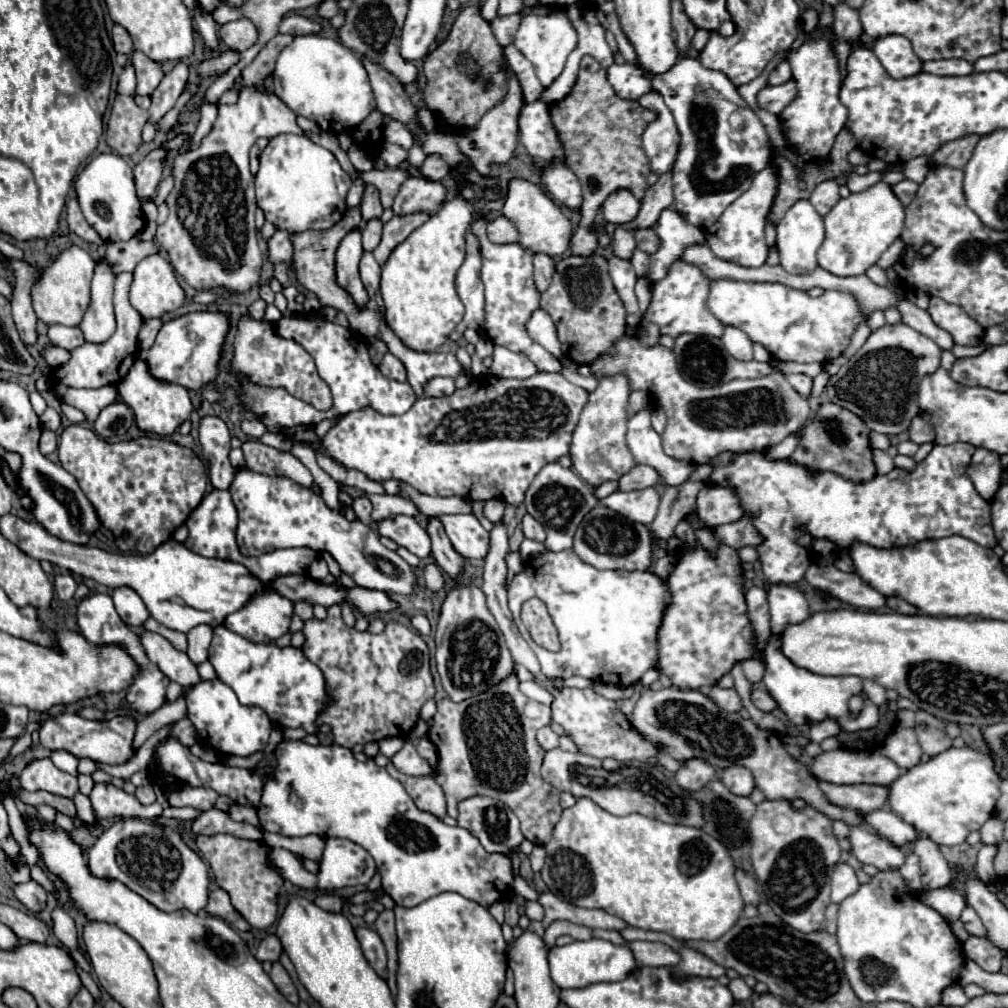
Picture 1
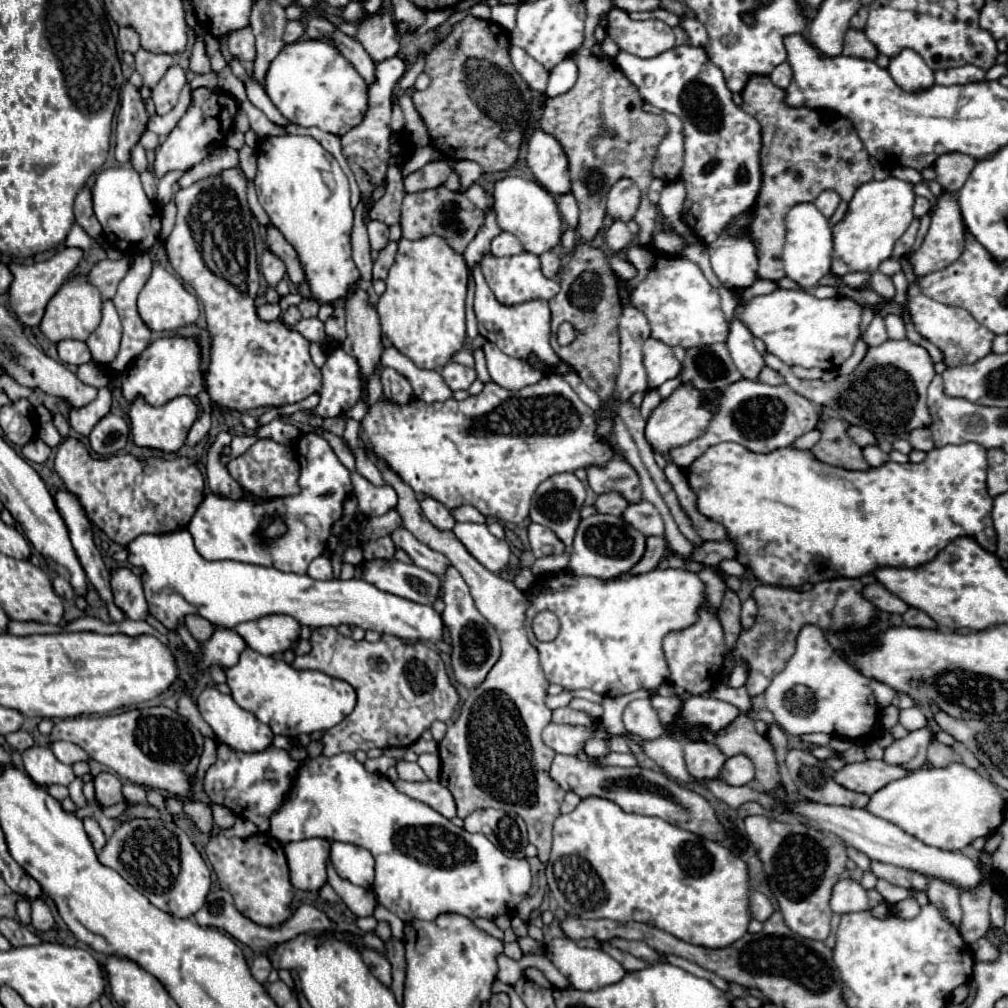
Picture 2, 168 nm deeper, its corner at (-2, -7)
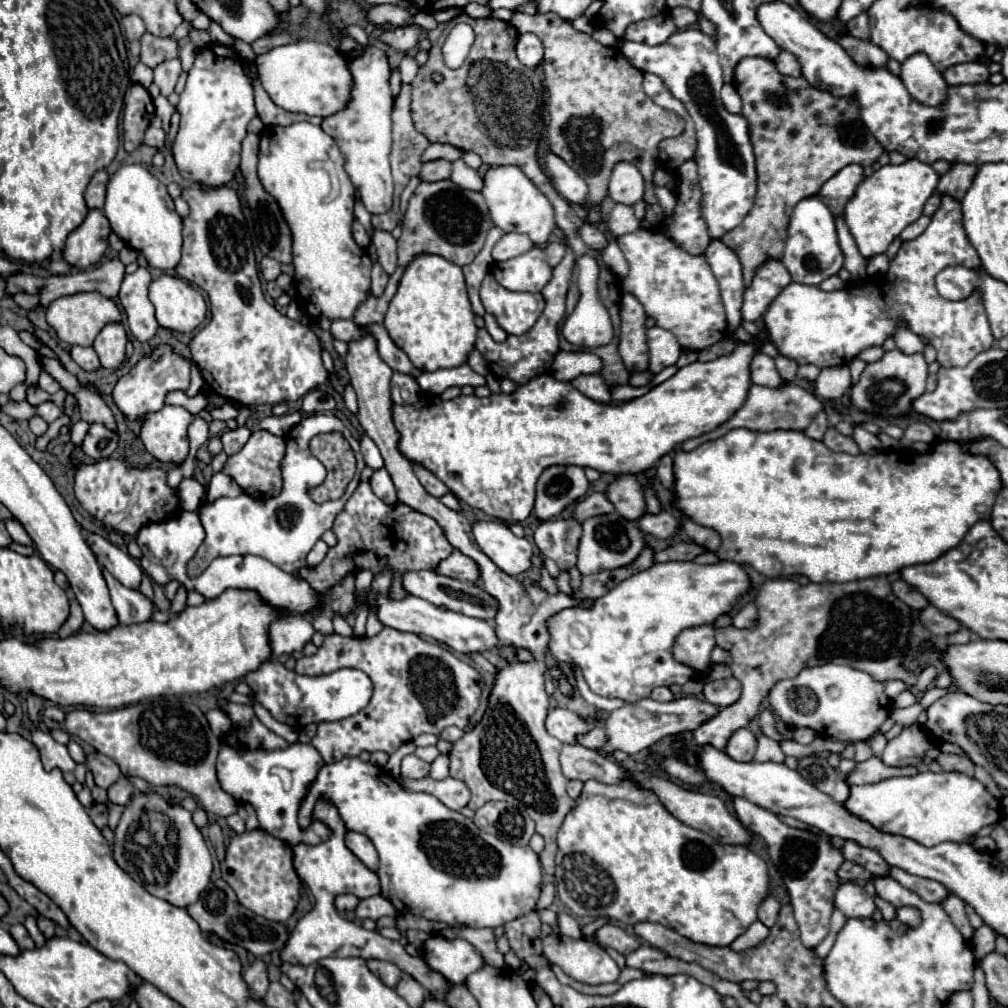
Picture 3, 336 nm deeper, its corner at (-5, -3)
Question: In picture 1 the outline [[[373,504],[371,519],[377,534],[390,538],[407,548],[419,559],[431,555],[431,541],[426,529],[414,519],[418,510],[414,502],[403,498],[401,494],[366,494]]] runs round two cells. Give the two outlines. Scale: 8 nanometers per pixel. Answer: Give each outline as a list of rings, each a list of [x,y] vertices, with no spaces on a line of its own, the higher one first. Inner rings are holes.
[[[366,494],[373,504],[373,511],[371,513],[372,522],[378,523],[388,518],[394,518],[395,516],[418,516],[418,510],[414,502],[403,498],[401,494]]]
[[[399,515],[388,518],[374,524],[377,534],[390,538],[407,548],[409,552],[418,556],[419,559],[431,555],[431,541],[426,529],[422,528],[413,516]]]

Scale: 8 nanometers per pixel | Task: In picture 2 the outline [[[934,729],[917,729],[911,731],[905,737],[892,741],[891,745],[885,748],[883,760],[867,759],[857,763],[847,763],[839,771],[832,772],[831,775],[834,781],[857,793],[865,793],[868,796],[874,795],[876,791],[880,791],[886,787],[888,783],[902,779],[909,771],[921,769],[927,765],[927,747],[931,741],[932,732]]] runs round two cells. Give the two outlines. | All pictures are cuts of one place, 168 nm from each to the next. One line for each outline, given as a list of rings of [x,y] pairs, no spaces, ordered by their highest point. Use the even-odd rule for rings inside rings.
[[[917,729],[905,737],[892,741],[885,748],[883,760],[888,765],[900,766],[906,771],[921,769],[927,765],[927,747],[934,729]]]
[[[867,759],[857,763],[847,763],[839,771],[832,772],[834,781],[857,793],[874,795],[888,783],[902,779],[909,771],[900,766],[888,765],[884,760]]]

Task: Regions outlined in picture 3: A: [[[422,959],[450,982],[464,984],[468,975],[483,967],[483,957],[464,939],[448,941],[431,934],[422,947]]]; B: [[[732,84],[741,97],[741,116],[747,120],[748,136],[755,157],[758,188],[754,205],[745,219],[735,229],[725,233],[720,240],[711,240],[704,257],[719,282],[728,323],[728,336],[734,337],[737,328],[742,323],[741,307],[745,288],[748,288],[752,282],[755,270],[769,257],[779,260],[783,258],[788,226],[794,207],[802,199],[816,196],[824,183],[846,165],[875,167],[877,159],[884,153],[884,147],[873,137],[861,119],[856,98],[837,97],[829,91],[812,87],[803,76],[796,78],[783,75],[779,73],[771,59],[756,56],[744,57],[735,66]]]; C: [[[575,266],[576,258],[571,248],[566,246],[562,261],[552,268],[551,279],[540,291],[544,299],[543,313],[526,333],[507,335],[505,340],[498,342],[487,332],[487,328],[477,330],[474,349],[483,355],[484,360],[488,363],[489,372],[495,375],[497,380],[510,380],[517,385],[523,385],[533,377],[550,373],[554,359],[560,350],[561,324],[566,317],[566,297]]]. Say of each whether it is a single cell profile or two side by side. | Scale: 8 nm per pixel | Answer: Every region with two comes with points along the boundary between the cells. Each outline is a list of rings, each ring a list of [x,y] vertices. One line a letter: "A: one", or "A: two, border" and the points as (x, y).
A: one
B: two, border (719, 240), (738, 259), (741, 266), (742, 283), (745, 287)
C: one

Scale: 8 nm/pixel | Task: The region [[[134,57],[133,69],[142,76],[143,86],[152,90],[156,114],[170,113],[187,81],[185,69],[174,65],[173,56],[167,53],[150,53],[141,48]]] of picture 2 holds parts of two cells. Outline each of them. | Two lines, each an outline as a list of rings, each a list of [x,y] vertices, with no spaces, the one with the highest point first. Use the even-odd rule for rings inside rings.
[[[142,48],[138,49],[134,57],[136,60],[133,69],[142,76],[143,86],[148,89],[156,88],[160,79],[173,64],[172,55],[150,53]]]
[[[172,64],[164,77],[160,79],[156,88],[151,89],[151,98],[156,105],[157,115],[166,115],[170,113],[173,107],[178,103],[180,93],[187,81],[185,69],[182,65]]]

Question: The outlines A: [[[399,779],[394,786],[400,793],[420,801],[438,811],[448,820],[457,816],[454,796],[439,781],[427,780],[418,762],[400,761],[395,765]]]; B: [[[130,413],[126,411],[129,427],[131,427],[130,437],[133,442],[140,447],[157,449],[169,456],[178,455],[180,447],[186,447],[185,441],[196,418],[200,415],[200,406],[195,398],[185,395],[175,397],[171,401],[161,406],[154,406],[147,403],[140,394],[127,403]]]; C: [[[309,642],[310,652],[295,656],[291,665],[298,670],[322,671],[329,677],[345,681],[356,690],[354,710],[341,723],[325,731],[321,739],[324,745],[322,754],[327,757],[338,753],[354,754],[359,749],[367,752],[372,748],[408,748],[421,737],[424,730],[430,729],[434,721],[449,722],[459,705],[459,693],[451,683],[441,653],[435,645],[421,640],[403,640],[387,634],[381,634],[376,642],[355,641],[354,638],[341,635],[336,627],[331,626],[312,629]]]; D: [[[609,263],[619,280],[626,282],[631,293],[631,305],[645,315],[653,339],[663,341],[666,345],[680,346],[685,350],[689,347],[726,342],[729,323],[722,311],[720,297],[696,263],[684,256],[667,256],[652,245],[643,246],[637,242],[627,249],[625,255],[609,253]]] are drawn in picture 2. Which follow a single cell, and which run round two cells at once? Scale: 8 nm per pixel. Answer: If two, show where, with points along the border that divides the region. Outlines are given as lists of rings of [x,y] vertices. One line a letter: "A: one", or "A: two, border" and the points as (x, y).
A: two, border (399, 779), (409, 781), (426, 780)
B: one
C: one
D: two, border (625, 254), (626, 259), (636, 269), (636, 274), (625, 281)

